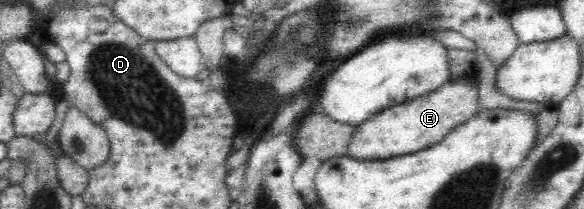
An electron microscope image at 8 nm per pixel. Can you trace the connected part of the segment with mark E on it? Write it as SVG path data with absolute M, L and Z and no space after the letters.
M473 78L473 82L461 84L449 82L435 92L387 108L362 122L349 142L347 156L358 160L386 160L420 152L425 147L441 142L453 128L465 124L465 121L473 118L478 111L477 79Z

